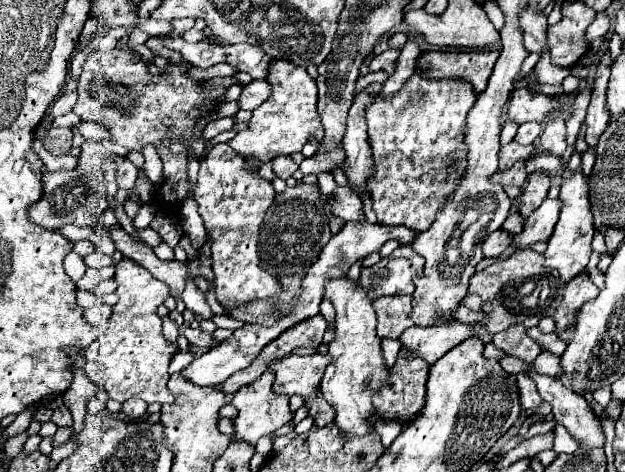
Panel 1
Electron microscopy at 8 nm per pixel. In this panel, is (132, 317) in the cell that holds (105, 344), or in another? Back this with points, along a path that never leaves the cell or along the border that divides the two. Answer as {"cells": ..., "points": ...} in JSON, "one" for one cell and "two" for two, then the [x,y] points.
{"cells":"one","points":[[116,328]]}

